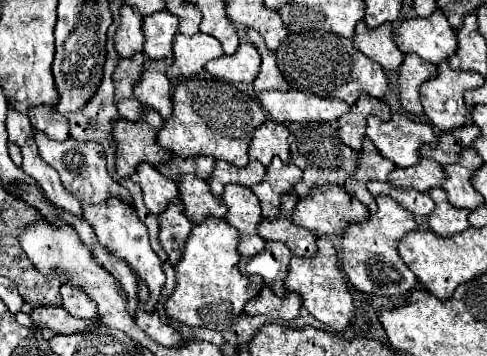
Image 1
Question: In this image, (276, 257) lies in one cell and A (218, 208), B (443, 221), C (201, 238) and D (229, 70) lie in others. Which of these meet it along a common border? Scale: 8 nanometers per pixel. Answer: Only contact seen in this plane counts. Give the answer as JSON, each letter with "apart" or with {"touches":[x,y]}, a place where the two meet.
{"A":"apart","B":"apart","C":{"touches":[250,274]},"D":"apart"}

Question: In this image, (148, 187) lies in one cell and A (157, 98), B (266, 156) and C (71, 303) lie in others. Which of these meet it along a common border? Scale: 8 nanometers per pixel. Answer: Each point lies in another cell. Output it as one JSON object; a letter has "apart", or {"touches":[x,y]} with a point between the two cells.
{"A":"apart","B":"apart","C":"apart"}

